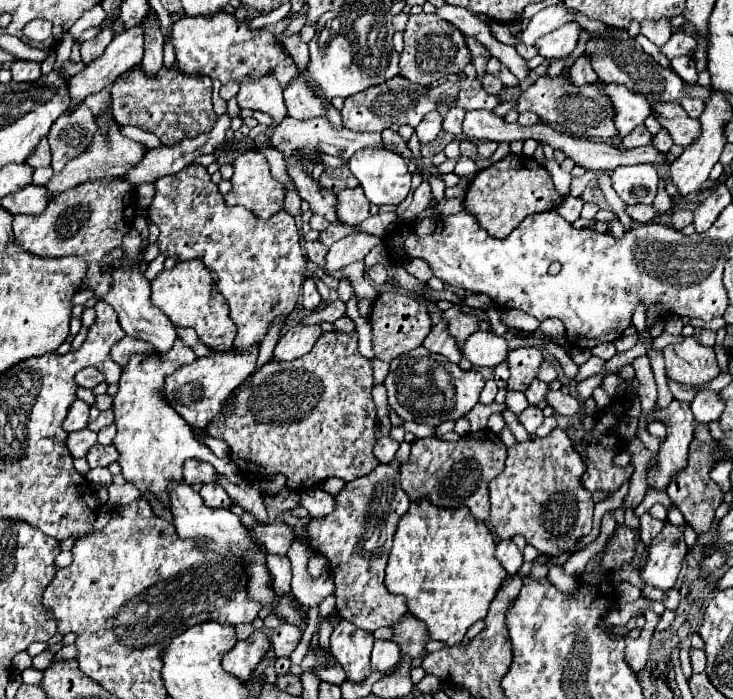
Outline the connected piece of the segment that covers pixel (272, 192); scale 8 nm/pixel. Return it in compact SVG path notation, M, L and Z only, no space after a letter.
M250 151L234 161L232 191L224 197L228 205L244 205L260 219L268 219L282 209L284 187L272 179L262 153Z

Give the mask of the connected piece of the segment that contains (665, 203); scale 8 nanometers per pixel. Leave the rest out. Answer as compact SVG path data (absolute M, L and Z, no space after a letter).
M660 179L660 183L658 183L658 195L656 195L652 207L656 209L656 213L664 213L664 211L672 209L672 201L670 201L668 193L664 191L664 179Z

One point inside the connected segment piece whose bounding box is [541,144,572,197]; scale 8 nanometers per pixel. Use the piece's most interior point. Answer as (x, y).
(561, 179)

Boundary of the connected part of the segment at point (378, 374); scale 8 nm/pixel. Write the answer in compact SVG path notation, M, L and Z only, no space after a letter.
M370 359L372 369L374 369L374 383L382 384L389 373L389 363L380 361L380 359Z

